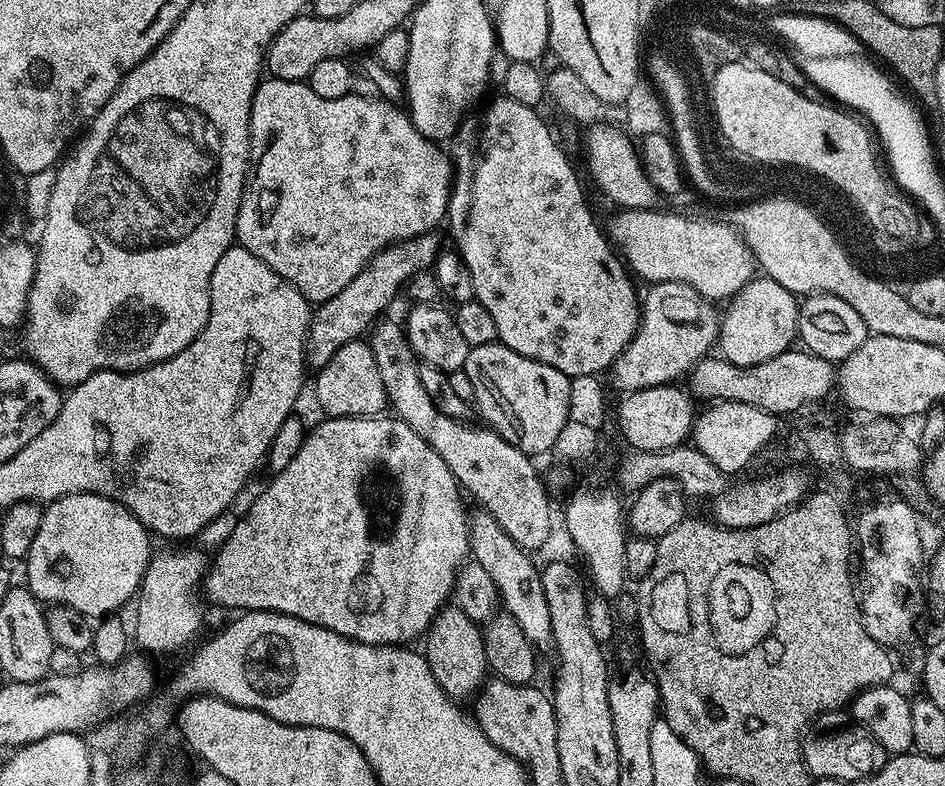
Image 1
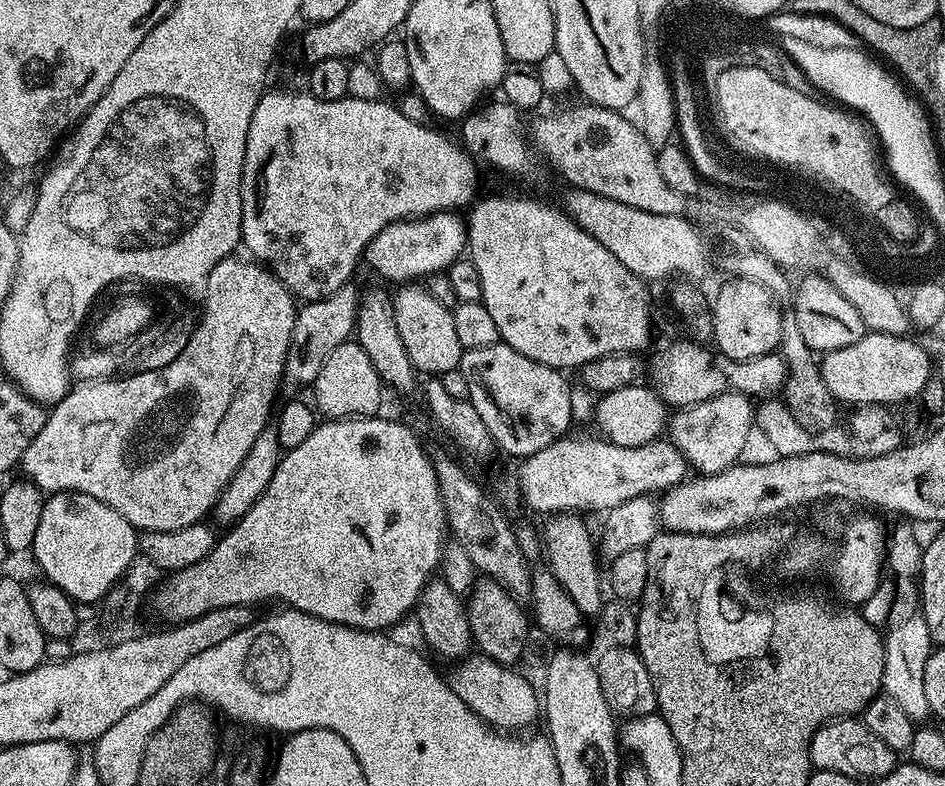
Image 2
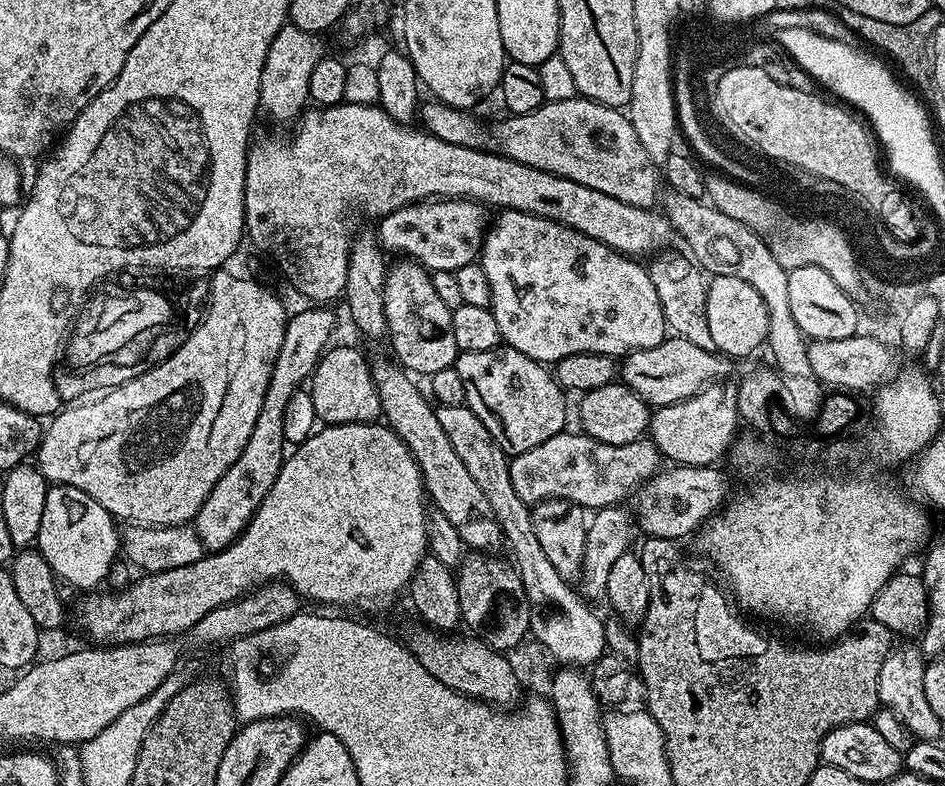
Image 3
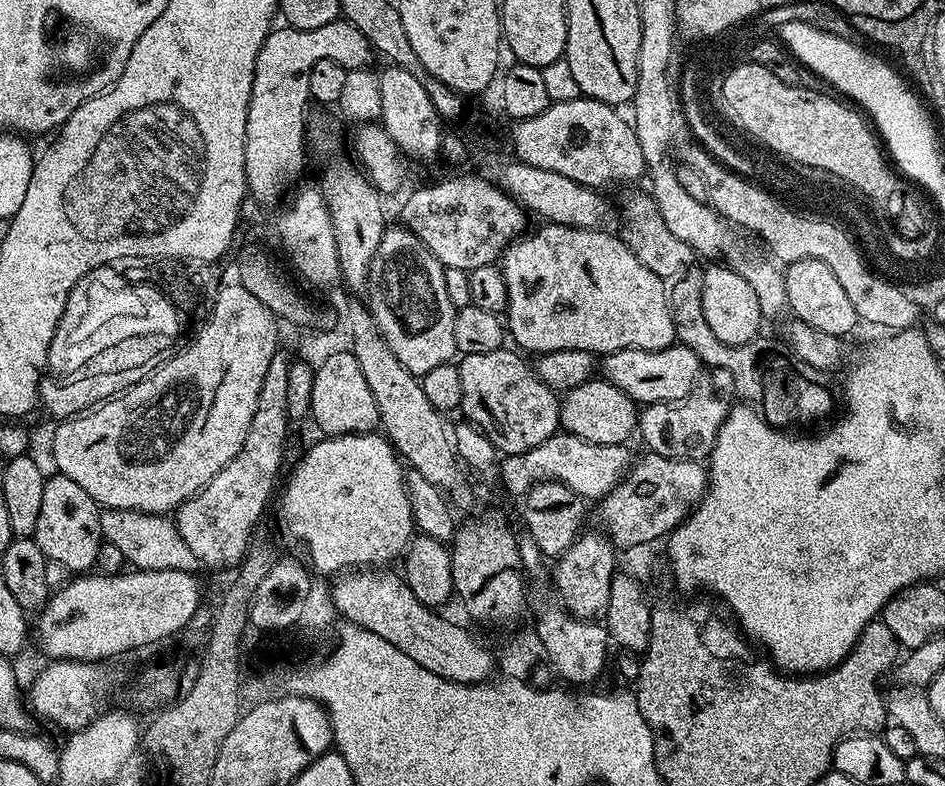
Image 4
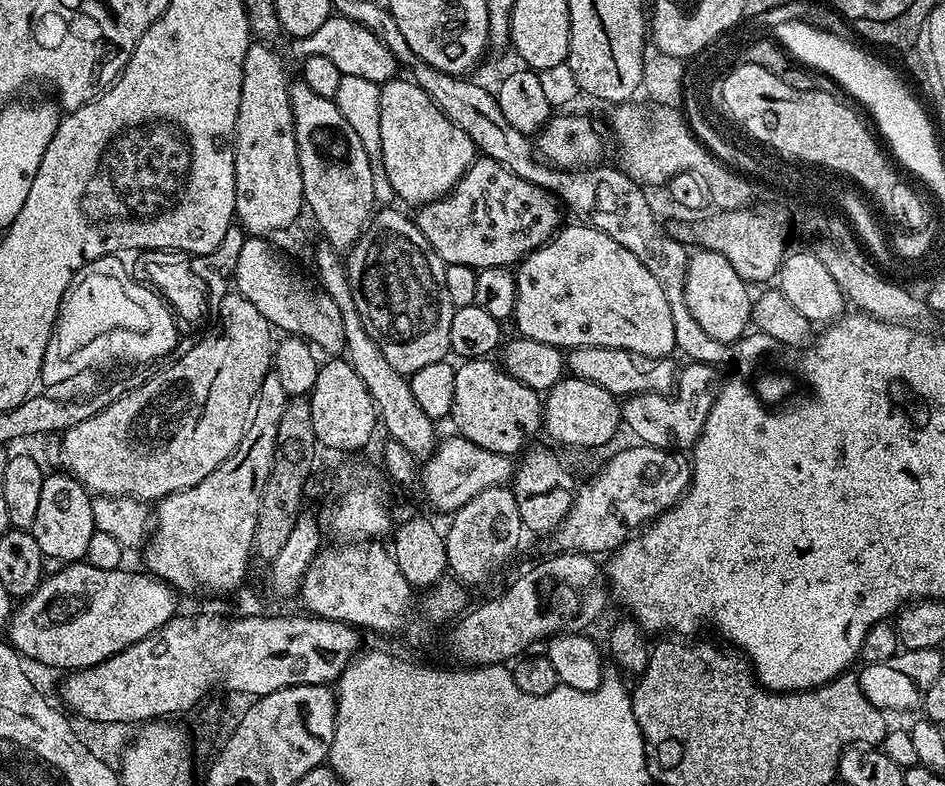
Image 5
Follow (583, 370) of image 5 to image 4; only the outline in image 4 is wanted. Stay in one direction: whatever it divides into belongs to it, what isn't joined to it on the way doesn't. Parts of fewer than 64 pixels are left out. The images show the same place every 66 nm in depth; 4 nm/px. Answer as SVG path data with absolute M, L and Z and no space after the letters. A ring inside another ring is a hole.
M679 343L671 344L662 350L614 350L607 353L598 364L598 372L602 379L618 386L622 394L626 394L640 406L686 398L686 394L690 394L690 390L695 386L701 371L702 365L697 354Z

